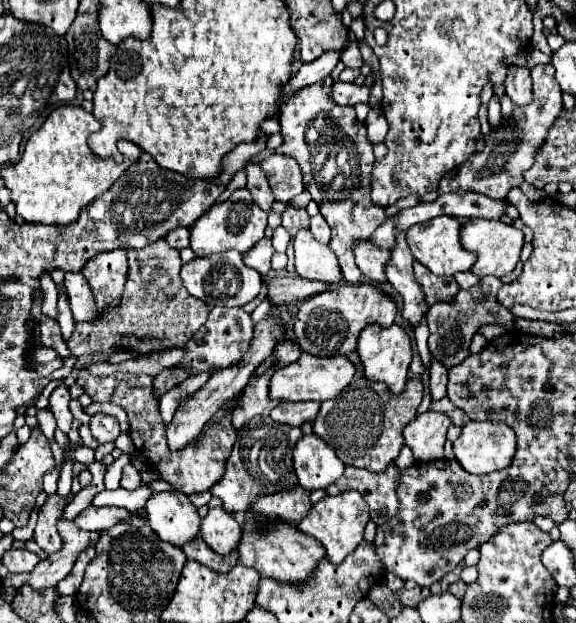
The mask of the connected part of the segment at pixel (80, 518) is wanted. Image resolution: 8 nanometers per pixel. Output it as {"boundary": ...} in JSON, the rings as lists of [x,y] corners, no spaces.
{"boundary":[[[88,506],[86,510],[82,510],[74,518],[74,524],[80,530],[106,530],[106,528],[112,528],[114,524],[118,524],[122,520],[122,516],[126,516],[124,508],[114,508],[114,506],[94,508],[94,506]]]}

